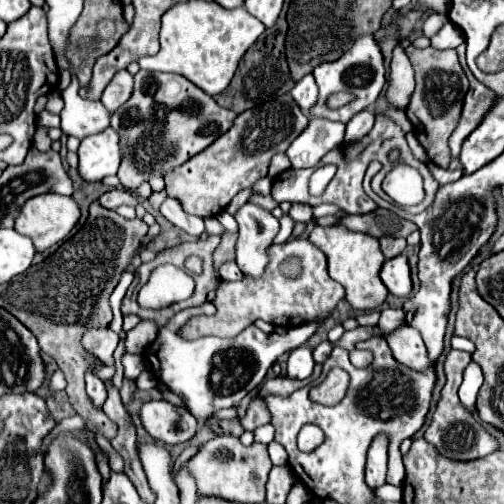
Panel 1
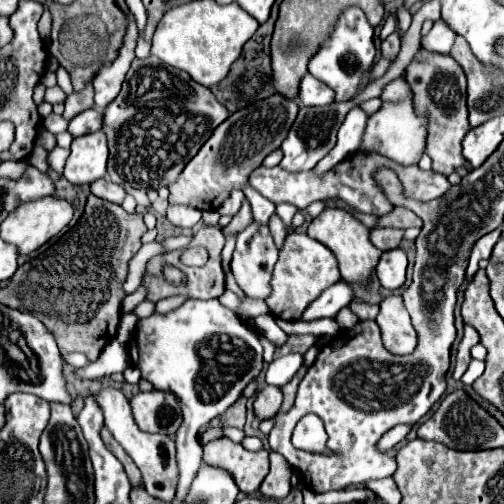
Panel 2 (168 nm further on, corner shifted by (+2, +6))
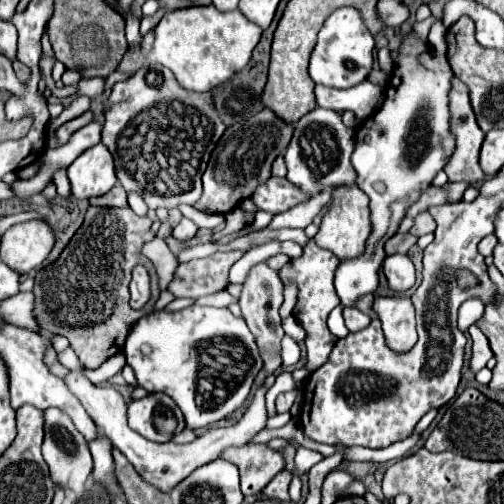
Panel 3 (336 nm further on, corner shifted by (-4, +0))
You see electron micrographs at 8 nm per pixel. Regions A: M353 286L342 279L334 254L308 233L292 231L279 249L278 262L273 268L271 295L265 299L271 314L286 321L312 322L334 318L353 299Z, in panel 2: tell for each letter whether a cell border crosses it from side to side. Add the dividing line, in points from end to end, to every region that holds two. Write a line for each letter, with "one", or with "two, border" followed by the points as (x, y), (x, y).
A: two, border (342, 280), (329, 285), (301, 313), (300, 320)

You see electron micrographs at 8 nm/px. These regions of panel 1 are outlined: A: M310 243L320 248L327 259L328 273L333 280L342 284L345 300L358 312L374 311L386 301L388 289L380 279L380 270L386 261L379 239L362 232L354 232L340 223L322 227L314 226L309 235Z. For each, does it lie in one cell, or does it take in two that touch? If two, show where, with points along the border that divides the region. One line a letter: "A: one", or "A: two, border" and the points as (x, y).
A: one

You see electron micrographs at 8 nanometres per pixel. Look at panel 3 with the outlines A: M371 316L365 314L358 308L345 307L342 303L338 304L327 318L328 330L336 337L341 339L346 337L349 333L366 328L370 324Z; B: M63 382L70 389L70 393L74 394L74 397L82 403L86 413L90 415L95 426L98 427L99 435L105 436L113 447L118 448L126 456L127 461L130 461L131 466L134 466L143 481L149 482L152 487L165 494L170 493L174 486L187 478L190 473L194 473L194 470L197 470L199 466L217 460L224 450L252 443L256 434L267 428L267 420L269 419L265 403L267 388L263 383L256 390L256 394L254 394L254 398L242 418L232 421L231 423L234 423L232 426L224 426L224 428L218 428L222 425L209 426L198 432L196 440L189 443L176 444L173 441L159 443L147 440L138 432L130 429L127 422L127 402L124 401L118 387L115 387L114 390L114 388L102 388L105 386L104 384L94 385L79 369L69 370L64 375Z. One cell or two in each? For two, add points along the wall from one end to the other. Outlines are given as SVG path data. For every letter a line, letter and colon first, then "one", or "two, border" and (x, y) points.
A: two, border (345, 307), (342, 310), (342, 317), (344, 325), (349, 332)
B: one

